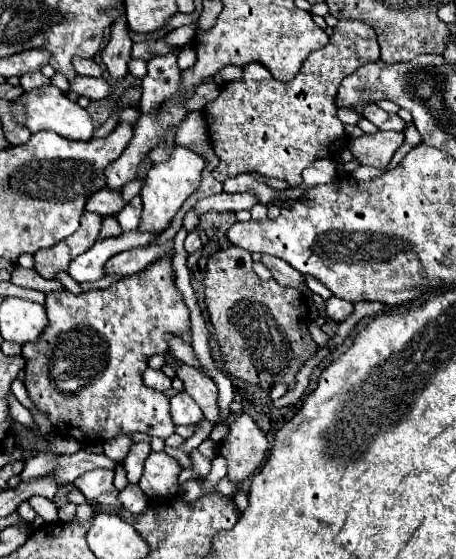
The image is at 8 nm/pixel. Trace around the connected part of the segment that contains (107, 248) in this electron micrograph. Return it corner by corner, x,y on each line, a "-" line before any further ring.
126,231
120,237
112,237
112,239
100,239
94,243
94,247
90,247
84,255
78,255
72,263
70,263
70,277
78,283
84,281
96,281
100,277
106,275
106,263
110,257
114,257
116,253
124,251
124,249
132,249
132,247
140,247
140,245
148,245
154,243
160,237
160,233
144,233
144,231

